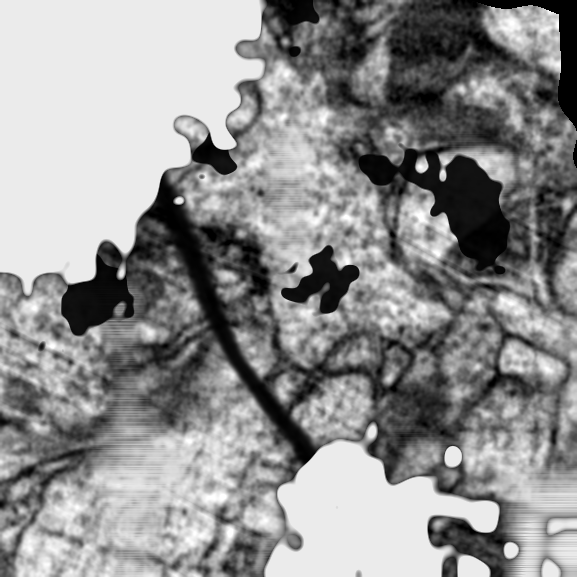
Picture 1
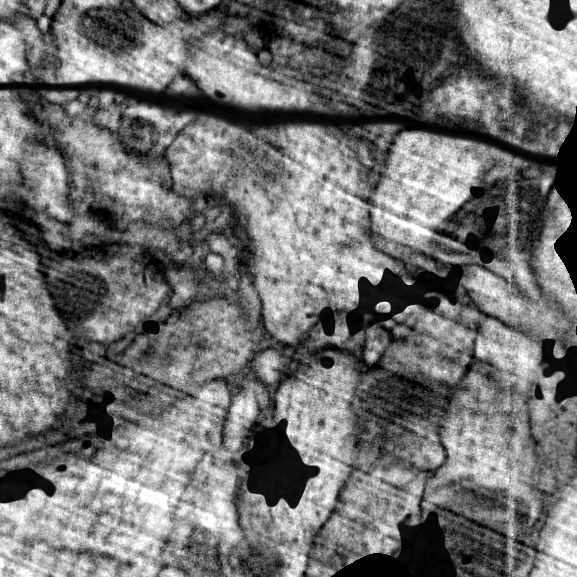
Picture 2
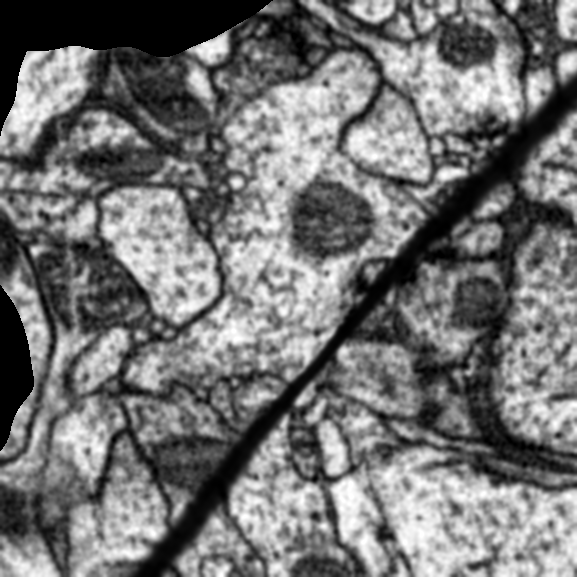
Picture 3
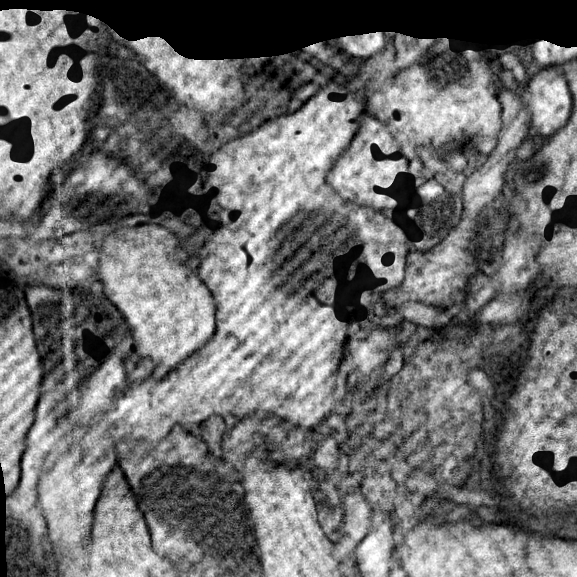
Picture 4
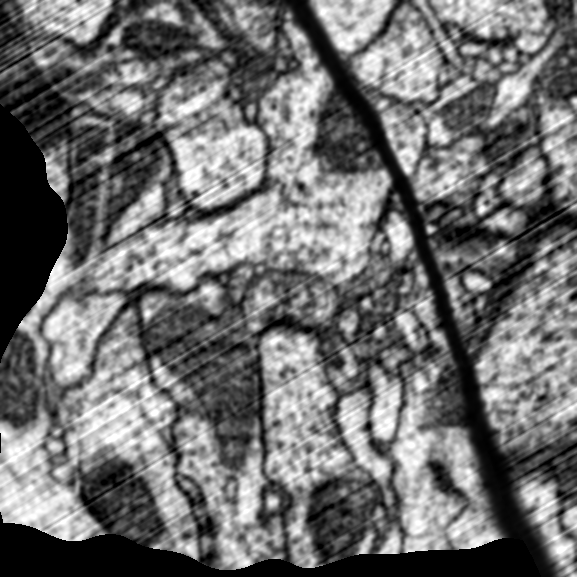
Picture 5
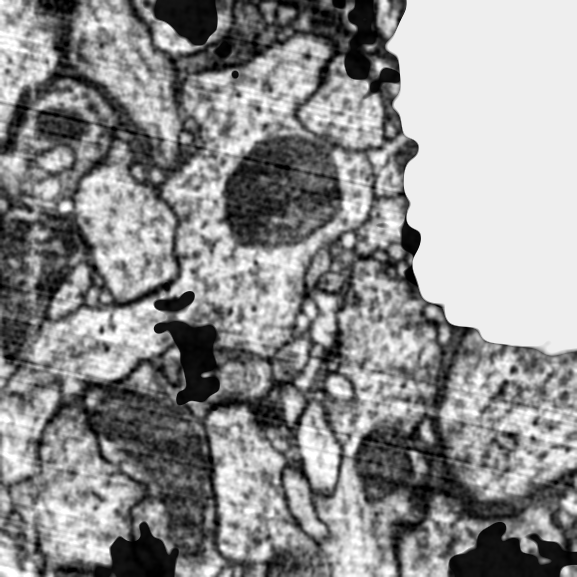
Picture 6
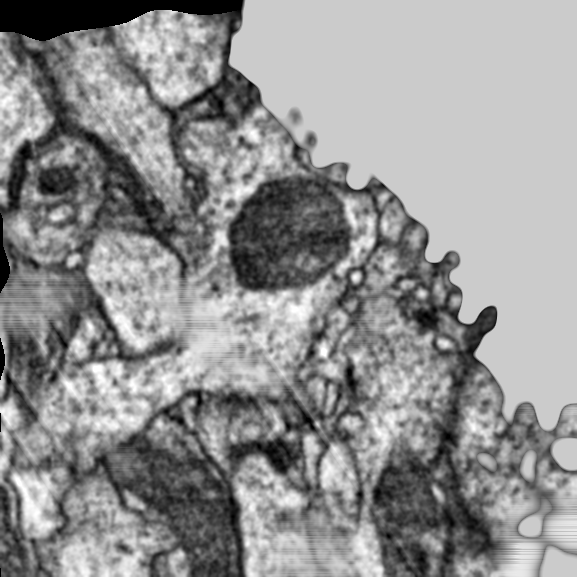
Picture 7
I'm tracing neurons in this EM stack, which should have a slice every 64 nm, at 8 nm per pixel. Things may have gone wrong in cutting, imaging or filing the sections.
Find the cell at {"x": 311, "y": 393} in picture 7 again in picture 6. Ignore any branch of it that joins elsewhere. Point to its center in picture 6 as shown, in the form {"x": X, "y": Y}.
{"x": 292, "y": 358}

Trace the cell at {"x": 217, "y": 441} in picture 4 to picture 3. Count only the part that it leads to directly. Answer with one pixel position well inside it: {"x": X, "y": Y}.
{"x": 221, "y": 398}

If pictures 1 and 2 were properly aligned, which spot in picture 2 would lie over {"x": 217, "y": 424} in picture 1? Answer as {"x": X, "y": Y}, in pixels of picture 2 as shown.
{"x": 168, "y": 421}

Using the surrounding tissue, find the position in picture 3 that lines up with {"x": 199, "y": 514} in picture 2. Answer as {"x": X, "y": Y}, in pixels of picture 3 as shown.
{"x": 376, "y": 529}

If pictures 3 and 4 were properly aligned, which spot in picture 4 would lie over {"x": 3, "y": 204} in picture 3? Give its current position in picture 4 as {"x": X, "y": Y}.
{"x": 2, "y": 249}

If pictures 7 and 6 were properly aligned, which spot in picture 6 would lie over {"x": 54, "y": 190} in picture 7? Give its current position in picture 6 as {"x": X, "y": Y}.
{"x": 51, "y": 136}

